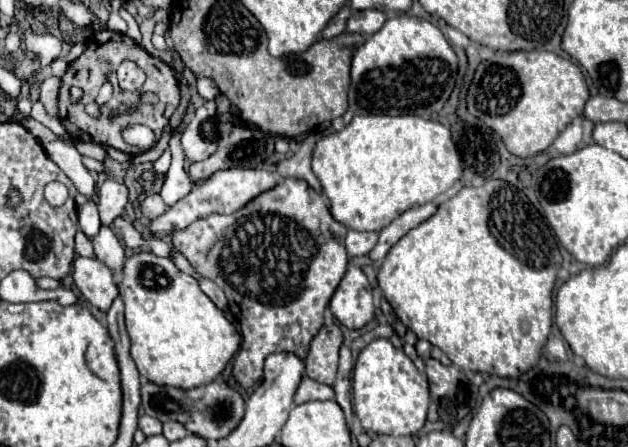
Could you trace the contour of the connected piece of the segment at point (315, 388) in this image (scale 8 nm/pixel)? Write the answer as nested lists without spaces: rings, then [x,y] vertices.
[[[303,376],[299,390],[295,394],[295,404],[303,404],[303,402],[311,402],[311,400],[331,400],[331,398],[335,398],[335,392],[331,386],[315,382],[309,376]]]

